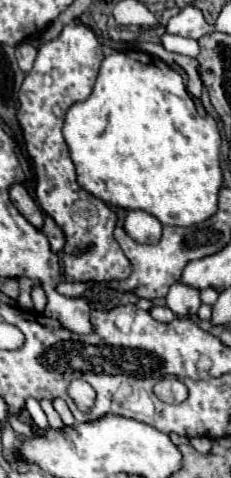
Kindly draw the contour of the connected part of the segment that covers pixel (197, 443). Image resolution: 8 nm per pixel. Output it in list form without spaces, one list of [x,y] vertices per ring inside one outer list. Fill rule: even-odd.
[[[194,437],[194,439],[190,439],[190,445],[192,445],[198,453],[210,453],[214,441],[212,441],[210,437]]]

